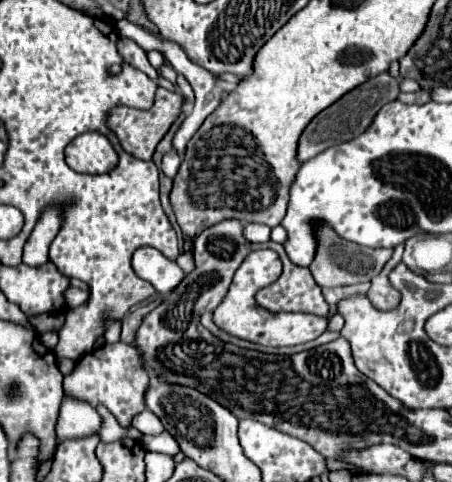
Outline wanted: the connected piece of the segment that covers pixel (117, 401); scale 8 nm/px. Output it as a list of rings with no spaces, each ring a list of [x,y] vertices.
[[[116,342],[112,346],[106,344],[102,348],[92,350],[90,354],[82,356],[76,362],[76,366],[70,374],[64,376],[64,394],[68,394],[70,398],[76,398],[80,402],[88,402],[94,408],[106,406],[114,414],[118,424],[124,428],[130,428],[132,418],[146,410],[144,396],[146,396],[148,386],[150,386],[150,378],[148,378],[146,370],[142,368],[136,346],[124,344],[124,342]]]

